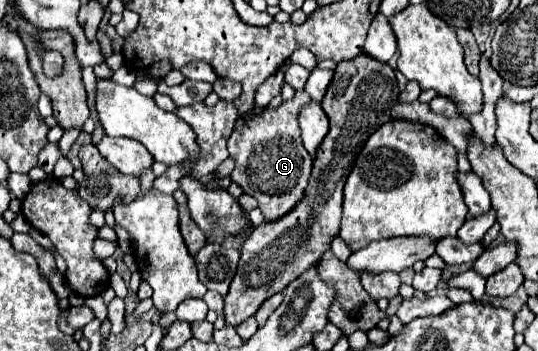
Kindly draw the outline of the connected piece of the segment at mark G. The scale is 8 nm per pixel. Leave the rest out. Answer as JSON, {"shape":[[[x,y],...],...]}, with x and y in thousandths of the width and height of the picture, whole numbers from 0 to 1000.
{"shape":[[[552,259],[541,288],[526,288],[515,311],[478,305],[463,328],[448,328],[422,402],[426,442],[441,459],[429,510],[448,527],[459,556],[481,573],[493,630],[530,618],[567,556],[582,459],[559,407],[556,316],[578,293],[567,259]]]}

